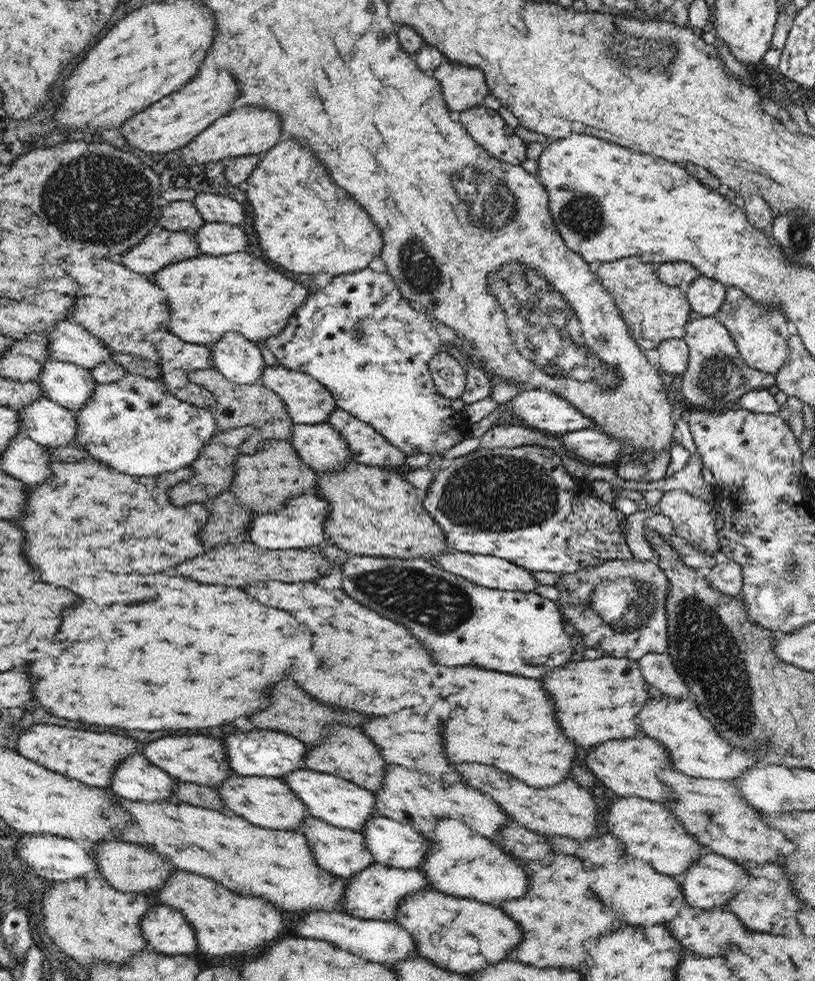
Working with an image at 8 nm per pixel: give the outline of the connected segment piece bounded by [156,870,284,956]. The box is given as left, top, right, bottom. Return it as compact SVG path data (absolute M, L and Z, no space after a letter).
M174 870L166 885L156 889L156 893L162 906L177 909L185 914L190 924L194 924L198 948L212 956L238 956L242 952L262 950L284 932L284 918L274 910L270 901L234 893L209 877Z

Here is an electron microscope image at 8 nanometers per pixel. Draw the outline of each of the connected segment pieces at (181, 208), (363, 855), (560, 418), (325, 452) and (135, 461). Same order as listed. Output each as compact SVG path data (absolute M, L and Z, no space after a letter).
M192 201L164 202L160 226L166 231L193 232L204 226L205 220Z
M312 816L305 819L303 826L298 828L298 832L309 840L310 848L313 849L313 855L317 860L316 864L333 876L352 879L376 863L361 832L338 828Z
M524 389L516 398L510 399L505 406L508 408L511 423L536 429L553 436L574 432L575 430L596 428L594 422L586 417L580 409L574 407L564 397L560 397L554 392L548 392L548 390Z
M326 423L295 425L290 442L302 462L315 471L341 470L350 460L346 439Z
M128 373L124 378L118 380L118 382L108 384L97 384L97 388L94 389L94 395L89 403L84 405L82 409L74 411L76 414L76 426L78 426L79 434L77 434L76 442L82 444L84 450L90 456L90 459L96 462L104 463L105 465L111 466L114 470L121 473L129 473L130 476L154 476L161 475L166 472L180 471L186 466L191 466L194 461L198 459L198 456L204 451L205 446L213 439L213 437L219 432L216 425L216 420L212 413L212 409L204 407L196 407L189 404L188 401L178 400L175 398L166 388L164 384L157 379L144 378L140 375L133 375Z

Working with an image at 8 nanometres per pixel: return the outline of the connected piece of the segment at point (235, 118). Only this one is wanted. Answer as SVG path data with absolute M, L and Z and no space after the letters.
M238 104L228 115L222 116L212 126L202 131L196 139L175 152L175 158L187 165L222 161L228 157L258 155L280 142L280 118L272 110L254 108Z

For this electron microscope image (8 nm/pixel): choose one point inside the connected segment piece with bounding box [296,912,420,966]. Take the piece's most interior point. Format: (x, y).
(387, 942)

